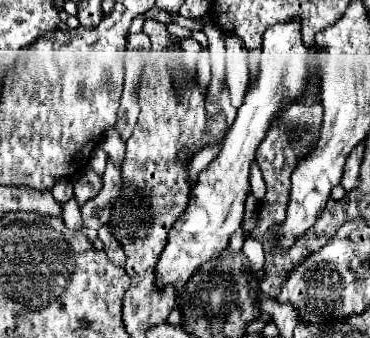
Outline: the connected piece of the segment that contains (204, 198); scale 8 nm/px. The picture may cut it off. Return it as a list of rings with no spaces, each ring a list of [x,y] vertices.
[[[293,20],[289,24],[275,24],[263,34],[259,76],[247,90],[243,106],[237,110],[237,118],[225,136],[221,152],[199,174],[197,184],[189,194],[185,212],[169,230],[167,246],[163,248],[155,266],[155,284],[159,290],[163,290],[167,284],[173,284],[177,298],[183,296],[191,276],[195,276],[205,262],[221,258],[221,252],[229,246],[231,234],[243,222],[243,204],[249,188],[249,164],[255,158],[255,150],[281,106],[301,96],[309,80],[309,70],[315,64],[317,50],[307,50],[303,46],[299,22]]]

